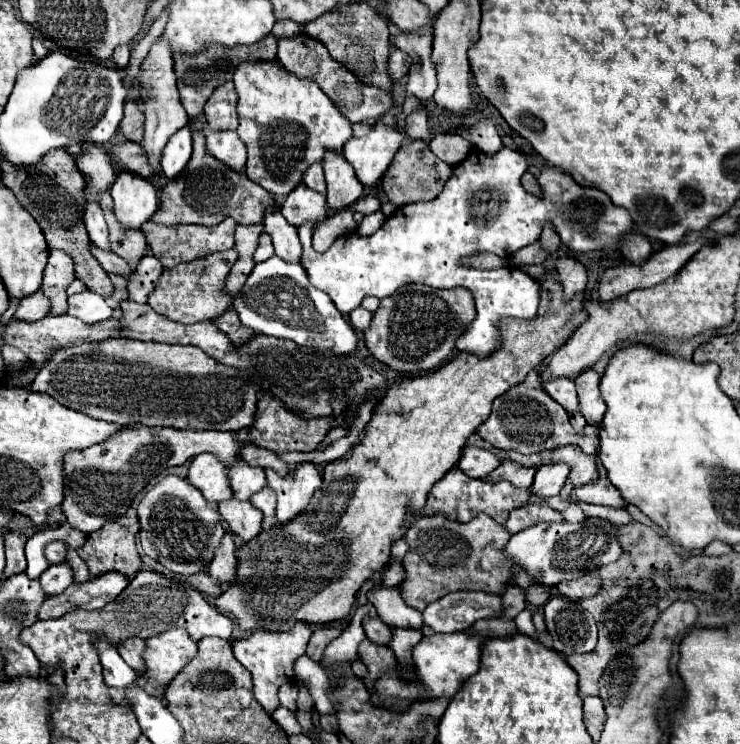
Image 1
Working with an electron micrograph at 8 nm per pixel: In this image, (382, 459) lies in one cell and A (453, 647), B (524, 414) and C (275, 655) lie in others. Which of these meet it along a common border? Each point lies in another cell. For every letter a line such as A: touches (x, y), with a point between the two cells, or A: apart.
A: apart
B: touches (492, 404)
C: touches (281, 630)

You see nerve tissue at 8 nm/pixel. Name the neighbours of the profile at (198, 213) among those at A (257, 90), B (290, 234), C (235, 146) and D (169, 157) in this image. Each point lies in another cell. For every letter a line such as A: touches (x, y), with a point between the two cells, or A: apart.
A: touches (261, 186)
B: touches (267, 212)
C: touches (216, 157)
D: touches (188, 160)

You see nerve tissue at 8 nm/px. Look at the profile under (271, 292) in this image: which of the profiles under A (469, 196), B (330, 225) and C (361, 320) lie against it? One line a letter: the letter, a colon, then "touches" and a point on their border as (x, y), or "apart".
A: touches (322, 291)
B: apart
C: touches (352, 326)

